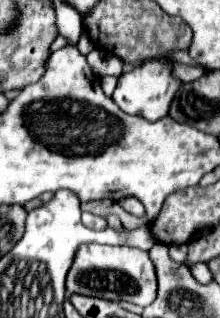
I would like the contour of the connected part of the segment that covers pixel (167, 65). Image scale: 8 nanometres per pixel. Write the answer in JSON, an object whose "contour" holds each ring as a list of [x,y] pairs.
{"contour":[[[162,59],[162,61],[146,61],[138,67],[134,67],[132,71],[126,71],[118,77],[118,85],[114,89],[114,103],[128,115],[138,115],[144,117],[148,121],[158,121],[160,117],[168,115],[168,107],[170,107],[170,99],[174,97],[174,93],[180,87],[180,81],[172,77],[172,61],[170,59]]]}

